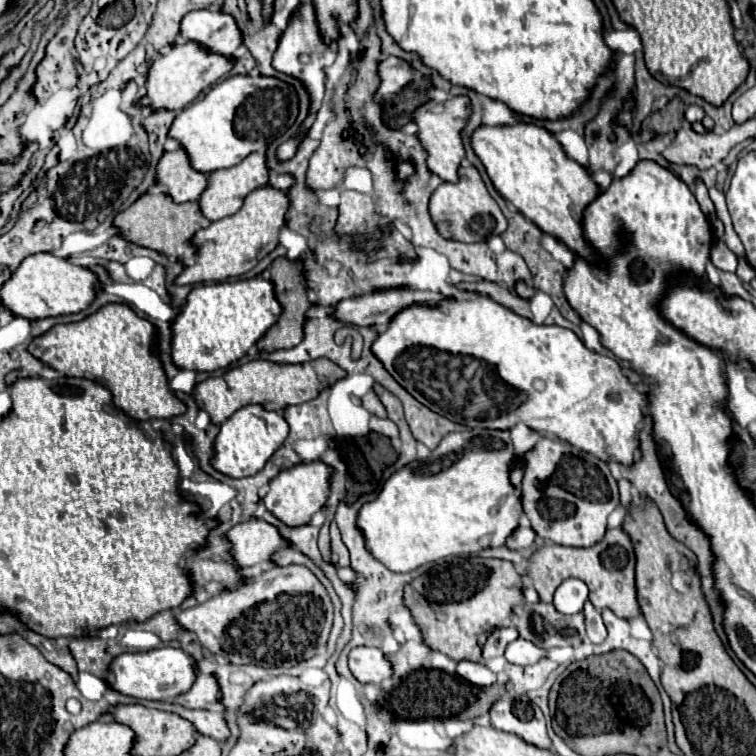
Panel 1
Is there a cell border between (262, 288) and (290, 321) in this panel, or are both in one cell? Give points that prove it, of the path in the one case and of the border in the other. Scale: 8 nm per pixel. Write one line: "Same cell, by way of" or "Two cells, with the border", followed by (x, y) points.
Two cells, with the border (266, 335), (283, 313), (282, 304), (275, 294), (275, 285), (268, 276)

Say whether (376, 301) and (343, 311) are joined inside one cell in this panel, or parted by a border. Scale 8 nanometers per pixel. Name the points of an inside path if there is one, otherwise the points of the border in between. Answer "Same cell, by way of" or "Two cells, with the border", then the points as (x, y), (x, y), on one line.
Same cell, by way of (344, 310)

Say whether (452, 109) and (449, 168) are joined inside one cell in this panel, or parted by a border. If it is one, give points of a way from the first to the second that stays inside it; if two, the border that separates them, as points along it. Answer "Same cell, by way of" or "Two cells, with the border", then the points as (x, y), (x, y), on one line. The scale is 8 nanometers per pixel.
Same cell, by way of (446, 131)

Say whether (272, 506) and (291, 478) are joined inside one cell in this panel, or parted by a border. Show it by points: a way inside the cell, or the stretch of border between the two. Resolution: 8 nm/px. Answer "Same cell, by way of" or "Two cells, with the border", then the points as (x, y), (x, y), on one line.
Same cell, by way of (269, 503)

